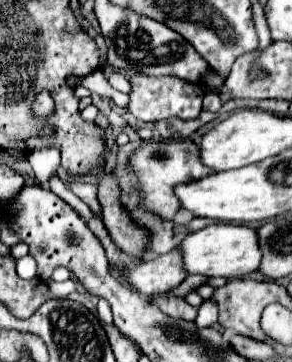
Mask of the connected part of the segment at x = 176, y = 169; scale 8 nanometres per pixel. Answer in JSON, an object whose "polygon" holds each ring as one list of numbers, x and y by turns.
{"polygon":[[191,139,167,141,167,143,147,141,131,155,131,165,139,179,135,189,143,195,143,205,155,215,165,217,165,219,173,219,175,213,181,209,181,205,177,205,177,197,173,197,173,185,195,181,213,173,207,165,201,165,201,151,197,149,197,143]]}

